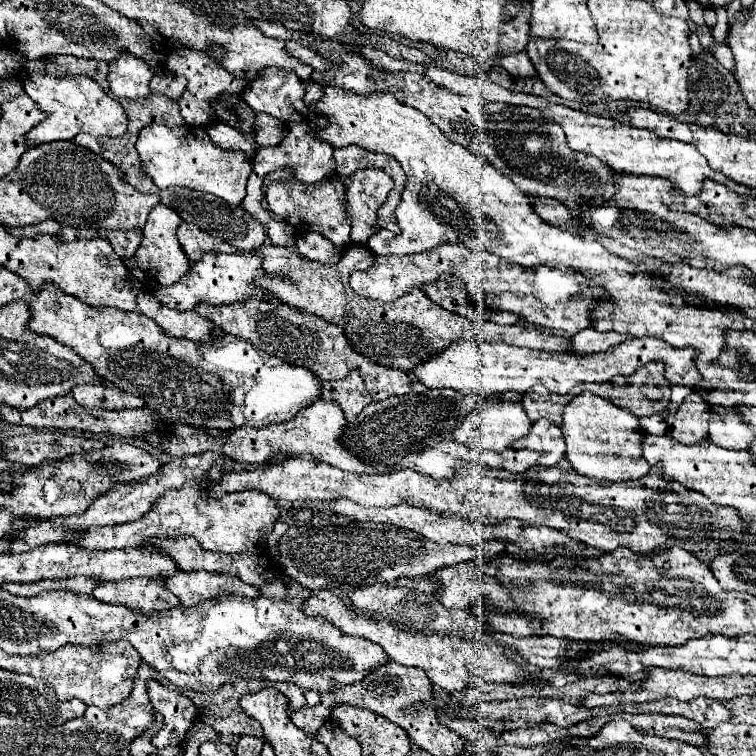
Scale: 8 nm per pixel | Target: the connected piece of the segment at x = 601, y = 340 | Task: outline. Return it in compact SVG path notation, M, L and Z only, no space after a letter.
M584 329L580 333L576 333L572 337L572 347L576 353L582 353L582 355L592 355L592 353L600 353L600 351L606 351L622 341L626 341L628 337L624 335L618 335L614 331L608 331L608 333L600 333L596 329Z

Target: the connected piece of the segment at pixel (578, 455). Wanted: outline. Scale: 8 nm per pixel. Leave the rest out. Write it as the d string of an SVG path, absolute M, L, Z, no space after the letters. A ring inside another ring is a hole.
M584 391L566 405L562 417L564 421L560 429L568 447L566 459L580 475L600 481L628 481L642 479L648 473L650 465L640 453L640 441L644 439L644 433L638 425L638 417L628 409L622 409L594 393Z

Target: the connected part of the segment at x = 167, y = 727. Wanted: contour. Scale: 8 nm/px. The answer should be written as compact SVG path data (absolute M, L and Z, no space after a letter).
M148 681L148 695L154 709L164 717L164 725L152 737L152 745L156 749L164 749L168 745L180 747L186 737L186 731L196 719L194 703L188 697L170 691L158 681Z

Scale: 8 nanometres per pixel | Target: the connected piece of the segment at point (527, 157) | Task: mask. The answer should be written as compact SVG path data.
M254 21L254 25L266 37L282 39L282 41L298 41L304 47L314 49L318 55L339 66L332 67L327 72L313 71L310 82L306 83L306 97L304 97L306 103L316 103L322 97L321 80L328 74L328 77L334 77L329 83L330 86L346 91L392 93L404 105L416 107L426 117L430 117L430 121L434 121L454 143L470 149L472 153L486 157L486 161L490 161L496 169L500 169L500 173L508 175L510 181L524 193L552 197L552 199L560 199L564 203L576 203L576 205L604 205L604 201L612 201L612 197L616 197L616 187L612 185L612 177L616 175L616 171L612 171L612 167L604 165L602 161L596 161L596 157L592 155L572 151L564 141L564 131L560 129L560 125L556 125L554 121L548 121L538 109L508 105L508 103L492 103L482 97L456 95L432 83L430 77L424 77L420 73L410 73L410 71L388 73L388 71L376 69L360 53L348 51L342 43L326 41L310 33L288 31L282 25L278 25L278 21Z

